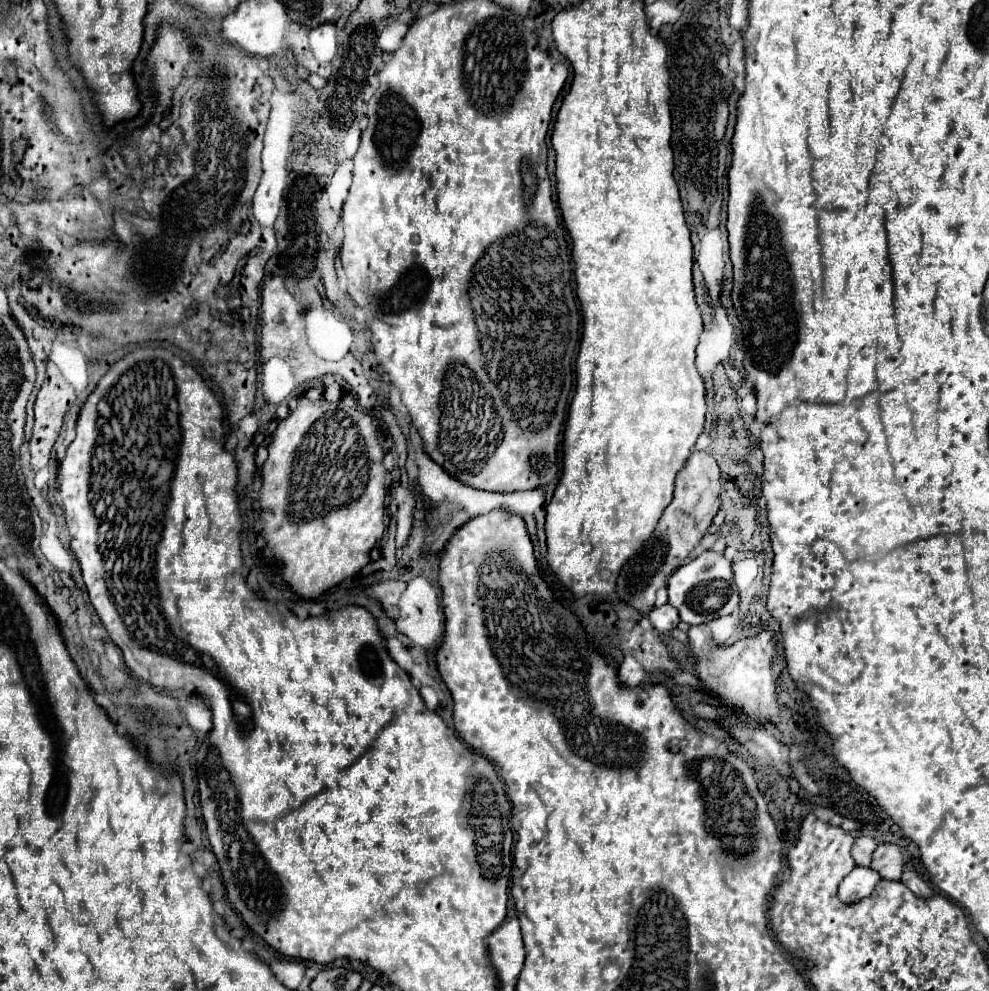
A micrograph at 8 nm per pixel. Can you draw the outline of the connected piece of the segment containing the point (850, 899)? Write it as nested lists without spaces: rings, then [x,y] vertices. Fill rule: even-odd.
[[[855,867],[839,885],[839,899],[847,905],[857,903],[869,897],[875,885],[881,881],[881,875],[869,867]]]

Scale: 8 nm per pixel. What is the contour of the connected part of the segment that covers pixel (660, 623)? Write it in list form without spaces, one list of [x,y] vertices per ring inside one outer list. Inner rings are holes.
[[[669,603],[661,605],[661,607],[655,607],[651,613],[649,613],[649,619],[653,623],[653,627],[659,631],[659,633],[669,633],[671,629],[677,627],[679,623],[679,613],[675,607],[671,607]]]

